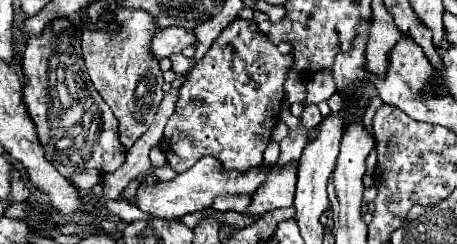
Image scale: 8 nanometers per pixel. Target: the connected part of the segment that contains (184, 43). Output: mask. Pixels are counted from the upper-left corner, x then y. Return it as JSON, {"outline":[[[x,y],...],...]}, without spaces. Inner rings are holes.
{"outline":[[[169,26],[165,30],[155,32],[155,38],[151,40],[151,54],[153,54],[153,58],[163,60],[193,44],[195,44],[195,36],[191,30]]]}

